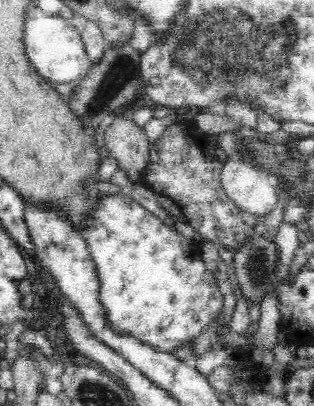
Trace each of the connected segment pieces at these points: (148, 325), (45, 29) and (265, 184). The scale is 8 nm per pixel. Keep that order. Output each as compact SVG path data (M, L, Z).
M129 191L122 195L107 196L103 198L104 204L100 206L99 213L96 214L96 226L92 226L86 231L85 241L89 245L89 250L96 262L98 279L100 280L100 300L102 306L106 309L107 317L113 322L113 325L119 330L125 330L132 336L139 338L146 344L151 344L156 350L170 352L181 343L186 343L192 338L197 337L204 326L212 320L214 314L220 310L223 304L223 297L219 290L217 280L212 276L212 272L201 261L199 247L193 245L183 235L180 235L174 228L165 225L159 218L154 217L152 213L145 210L135 202L129 195Z
M36 6L25 12L22 34L24 52L32 68L36 69L36 73L49 83L75 84L88 72L90 67L94 66L85 51L85 44L79 31L70 24L68 16L47 15Z
M226 160L223 163L221 184L224 193L240 212L252 214L258 220L270 215L278 206L279 195L271 179L252 166Z

